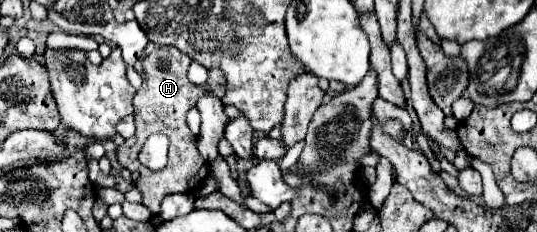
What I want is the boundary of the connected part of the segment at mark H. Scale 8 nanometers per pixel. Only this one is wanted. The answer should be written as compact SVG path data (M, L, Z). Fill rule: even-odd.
M153 43L147 45L145 53L147 53L147 57L141 59L141 69L139 69L139 61L135 65L135 69L143 77L143 85L139 87L139 91L133 97L135 119L137 119L137 143L133 147L117 147L115 153L117 153L117 161L121 167L125 167L129 171L139 171L139 179L135 181L135 187L143 193L143 205L153 215L157 215L159 205L165 195L193 193L197 189L197 185L209 175L209 165L197 153L197 141L195 141L195 135L191 133L191 129L187 127L185 117L187 117L187 111L197 105L197 99L205 91L213 91L217 97L223 97L225 95L225 79L223 79L223 71L219 71L217 67L211 67L209 81L205 85L193 85L187 77L191 59L185 53L177 51L175 47L161 47L161 45L153 45ZM159 131L169 137L169 163L161 171L151 171L137 161L137 153L141 151L141 145L145 143L145 139L151 133L159 133Z

